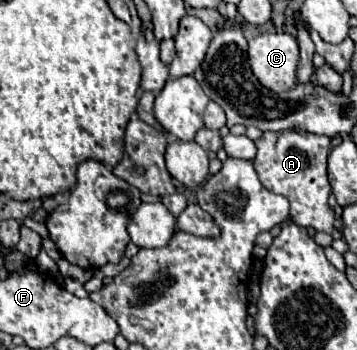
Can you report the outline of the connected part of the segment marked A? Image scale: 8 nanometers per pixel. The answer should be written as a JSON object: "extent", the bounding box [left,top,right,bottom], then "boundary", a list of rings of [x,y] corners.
{"extent":[253,130,335,232],"boundary":[[[297,130],[263,132],[263,136],[255,144],[257,156],[253,164],[259,174],[259,180],[271,192],[289,198],[293,222],[305,228],[313,226],[315,230],[331,232],[335,214],[327,206],[327,198],[331,196],[331,186],[327,180],[327,156],[331,152],[329,136],[317,136]]]}

